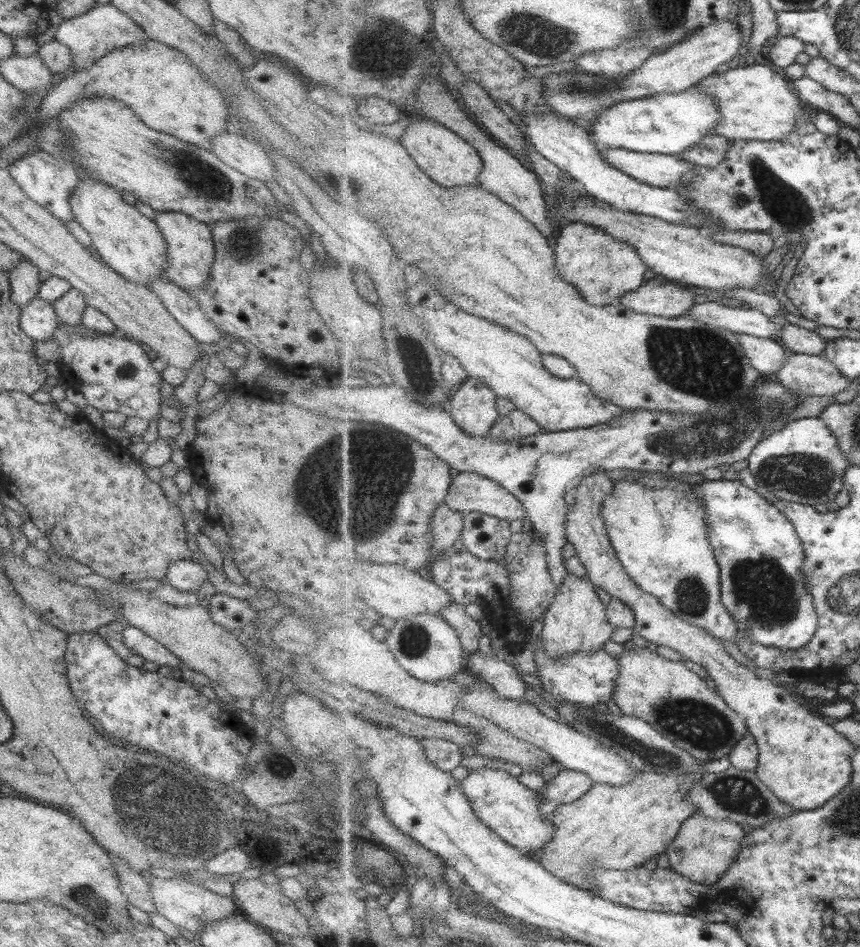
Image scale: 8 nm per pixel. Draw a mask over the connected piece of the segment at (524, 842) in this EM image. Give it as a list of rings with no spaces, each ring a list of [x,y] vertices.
[[[486,767],[470,771],[462,785],[477,816],[505,842],[532,858],[552,842],[556,824],[550,817],[541,816],[541,803],[544,801],[541,792],[530,790],[503,769]]]

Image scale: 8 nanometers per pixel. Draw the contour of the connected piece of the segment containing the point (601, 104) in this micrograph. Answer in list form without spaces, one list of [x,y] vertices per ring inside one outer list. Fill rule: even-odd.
[[[718,20],[695,30],[687,39],[669,47],[661,54],[651,56],[633,74],[621,78],[603,78],[581,72],[577,68],[558,74],[550,73],[542,80],[544,82],[542,93],[551,110],[569,118],[579,118],[627,100],[657,96],[661,93],[685,92],[698,85],[700,80],[717,73],[723,64],[738,57],[741,42],[743,36],[738,24],[733,24],[730,20]]]

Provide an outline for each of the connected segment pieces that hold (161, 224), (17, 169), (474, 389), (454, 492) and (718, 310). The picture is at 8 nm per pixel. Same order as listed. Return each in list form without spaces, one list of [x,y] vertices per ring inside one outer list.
[[[173,211],[156,212],[152,221],[157,225],[166,246],[166,280],[183,290],[199,288],[208,281],[210,264],[213,262],[213,241],[210,225],[186,214]]]
[[[45,151],[26,153],[8,164],[9,176],[18,184],[29,200],[33,200],[59,220],[72,220],[69,193],[80,183],[76,170],[65,160]]]
[[[470,378],[459,386],[450,399],[452,418],[471,437],[489,435],[499,421],[497,394],[480,378]]]
[[[460,472],[443,503],[463,514],[479,512],[503,520],[528,523],[524,504],[512,492],[475,472]]]
[[[722,301],[695,303],[686,316],[709,326],[726,328],[735,334],[750,334],[764,339],[777,339],[784,326],[779,326],[760,310],[735,307]]]

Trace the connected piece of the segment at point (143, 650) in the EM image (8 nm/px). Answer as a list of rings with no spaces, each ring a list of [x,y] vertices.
[[[123,625],[121,634],[122,643],[131,652],[137,656],[141,656],[145,661],[154,662],[159,667],[169,666],[171,669],[179,668],[188,674],[181,659],[178,659],[172,652],[169,652],[168,648],[153,640],[153,638],[149,638],[138,628]]]

